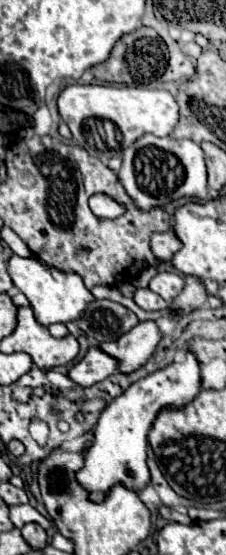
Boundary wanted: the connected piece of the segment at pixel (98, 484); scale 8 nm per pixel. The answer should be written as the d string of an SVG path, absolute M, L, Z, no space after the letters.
M180 351L168 367L138 379L104 407L92 433L92 445L84 451L84 467L76 471L76 481L88 491L88 499L92 503L102 503L114 485L124 485L134 493L142 493L150 485L146 437L156 413L164 407L182 407L198 395L200 387L202 377L196 355L192 351Z

